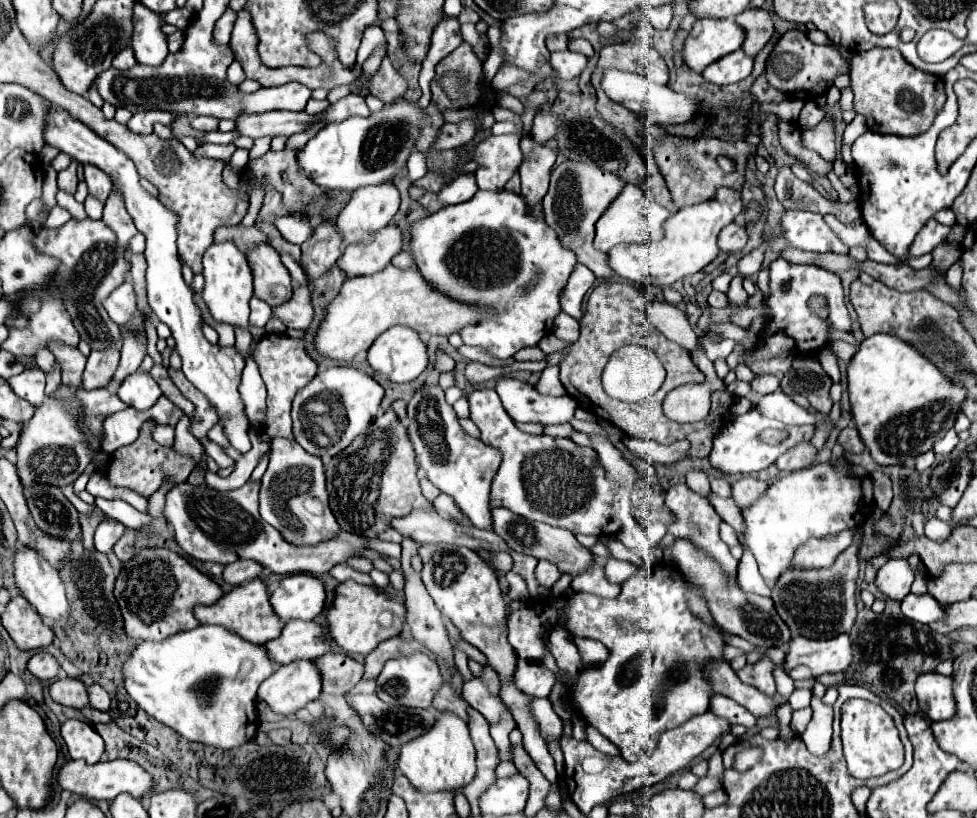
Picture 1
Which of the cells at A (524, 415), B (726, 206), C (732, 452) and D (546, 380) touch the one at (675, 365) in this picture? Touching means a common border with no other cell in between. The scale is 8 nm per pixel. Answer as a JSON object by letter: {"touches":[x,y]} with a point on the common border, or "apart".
{"A":{"touches":[573,398]},"B":{"touches":[628,282]},"C":{"touches":[722,430]},"D":{"touches":[560,380]}}

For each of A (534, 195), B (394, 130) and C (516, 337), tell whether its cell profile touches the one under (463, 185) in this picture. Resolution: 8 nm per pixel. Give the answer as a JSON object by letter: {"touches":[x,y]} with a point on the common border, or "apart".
{"A":"apart","B":"apart","C":{"touches":[461,202]}}

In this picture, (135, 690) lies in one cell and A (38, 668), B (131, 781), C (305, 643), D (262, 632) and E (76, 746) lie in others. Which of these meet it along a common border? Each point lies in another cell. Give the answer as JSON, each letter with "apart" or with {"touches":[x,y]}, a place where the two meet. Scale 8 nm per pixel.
{"A":"apart","B":"apart","C":{"touches":[269,656]},"D":{"touches":[234,633]},"E":"apart"}

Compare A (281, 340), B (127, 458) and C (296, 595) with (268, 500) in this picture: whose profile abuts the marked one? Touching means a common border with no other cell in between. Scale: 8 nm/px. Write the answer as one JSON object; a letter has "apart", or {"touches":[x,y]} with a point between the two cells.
{"A":{"touches":[281,437]},"B":"apart","C":"apart"}

